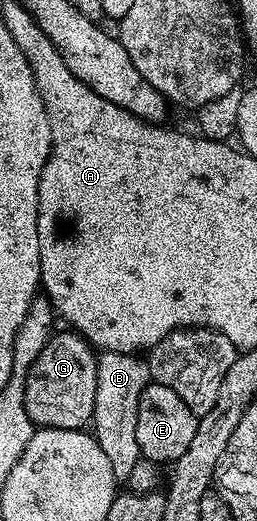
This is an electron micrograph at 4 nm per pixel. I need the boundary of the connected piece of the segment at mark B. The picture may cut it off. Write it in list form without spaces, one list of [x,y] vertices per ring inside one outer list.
[[[107,350],[98,354],[92,433],[104,456],[108,456],[108,464],[112,464],[115,479],[124,480],[129,476],[136,460],[142,457],[140,444],[136,444],[136,416],[140,408],[140,396],[151,381],[150,363],[145,357]]]

